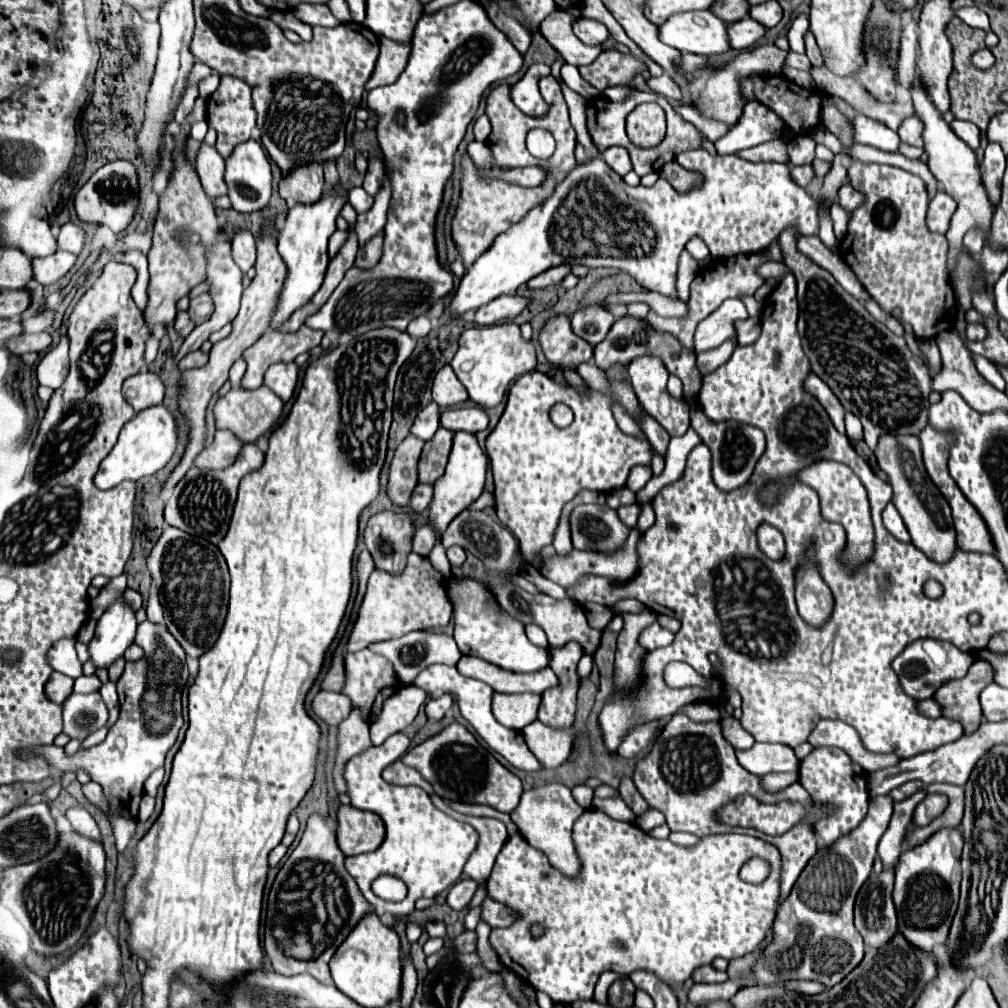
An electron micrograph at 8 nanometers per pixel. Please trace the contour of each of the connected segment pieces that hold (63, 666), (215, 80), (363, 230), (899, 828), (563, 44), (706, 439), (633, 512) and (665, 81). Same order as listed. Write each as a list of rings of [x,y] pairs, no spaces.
[[[60,640],[60,644],[54,644],[52,652],[48,652],[48,660],[52,662],[52,668],[60,674],[66,674],[70,678],[82,676],[82,662],[76,656],[74,640]]]
[[[212,72],[208,78],[204,78],[200,84],[198,84],[198,92],[200,92],[200,98],[208,98],[220,84],[220,74]]]
[[[386,178],[382,190],[376,194],[376,202],[374,202],[372,210],[360,214],[358,220],[356,220],[354,230],[356,230],[356,238],[358,238],[360,246],[364,246],[372,236],[382,232],[382,228],[386,224],[388,204],[390,204],[390,184],[388,184],[388,178]]]
[[[918,790],[912,798],[894,804],[894,816],[892,816],[890,826],[888,826],[888,830],[884,832],[884,836],[880,838],[880,844],[878,844],[878,856],[884,864],[884,868],[892,870],[898,864],[898,858],[902,854],[904,836],[908,832],[908,826],[912,824],[914,808],[924,798],[926,798],[926,790]]]
[[[552,12],[540,24],[540,32],[547,41],[562,55],[566,63],[584,66],[592,64],[598,54],[602,52],[602,46],[586,46],[580,44],[580,40],[572,32],[572,20],[574,16],[568,16],[566,12]]]
[[[694,406],[694,410],[690,408],[690,426],[712,452],[712,478],[716,486],[724,492],[744,486],[750,480],[758,458],[764,452],[764,432],[760,428],[740,422],[712,422],[698,406]]]
[[[634,504],[634,506],[622,506],[622,508],[618,510],[620,520],[622,520],[628,528],[636,528],[636,524],[638,524],[638,514],[640,514],[640,506],[638,506],[638,504]]]
[[[662,74],[660,78],[650,78],[650,80],[648,80],[648,86],[650,86],[652,92],[662,94],[662,96],[668,98],[670,102],[680,102],[680,100],[682,100],[682,92],[680,92],[678,84],[676,84],[668,74]]]

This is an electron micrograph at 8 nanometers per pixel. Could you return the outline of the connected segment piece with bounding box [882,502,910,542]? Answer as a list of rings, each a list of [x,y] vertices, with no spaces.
[[[892,502],[886,504],[886,508],[884,508],[884,512],[882,512],[882,518],[884,518],[886,530],[888,530],[894,538],[898,538],[900,542],[910,542],[910,534],[908,534],[906,526],[904,526],[904,520],[900,518],[900,514],[898,514],[898,510],[896,510],[896,506],[894,506]]]

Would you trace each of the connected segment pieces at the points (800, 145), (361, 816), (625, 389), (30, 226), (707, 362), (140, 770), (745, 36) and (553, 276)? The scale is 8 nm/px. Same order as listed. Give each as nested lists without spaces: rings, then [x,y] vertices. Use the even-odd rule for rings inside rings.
[[[802,134],[802,136],[794,136],[790,142],[788,142],[788,162],[793,166],[800,166],[812,163],[815,159],[815,147],[816,142]]]
[[[340,806],[336,838],[346,856],[376,850],[384,842],[384,836],[386,828],[378,814],[354,806]]]
[[[616,364],[606,370],[606,378],[610,382],[610,394],[602,394],[590,386],[586,390],[578,390],[570,384],[558,384],[550,376],[540,374],[538,370],[520,376],[510,392],[508,392],[508,402],[504,408],[504,414],[496,428],[490,432],[486,438],[486,454],[492,462],[492,474],[494,474],[494,498],[496,498],[496,516],[498,520],[514,532],[514,536],[520,540],[520,550],[522,550],[522,560],[526,564],[536,558],[544,546],[554,542],[554,532],[560,520],[562,506],[570,502],[574,496],[578,496],[582,490],[592,490],[598,494],[608,494],[626,488],[626,478],[634,466],[650,466],[652,464],[652,448],[644,436],[628,436],[624,434],[616,418],[612,414],[612,404],[618,402],[632,418],[636,424],[642,422],[644,410],[628,382],[626,368]],[[554,404],[566,404],[574,412],[574,422],[566,428],[556,428],[550,420],[550,410]]]
[[[30,218],[20,240],[20,250],[30,258],[52,256],[58,250],[56,238],[50,232],[48,222],[40,218]]]
[[[730,338],[730,340],[726,340],[720,348],[716,348],[714,352],[696,356],[696,358],[698,358],[696,364],[698,364],[700,372],[702,372],[702,374],[710,374],[710,372],[714,372],[718,366],[722,366],[722,364],[732,356],[732,352],[734,352],[736,346],[738,346],[738,340],[736,340],[736,338]]]
[[[148,620],[138,624],[134,642],[144,650],[146,658],[134,664],[126,662],[124,674],[118,680],[120,716],[110,728],[106,740],[88,750],[80,748],[74,756],[68,756],[60,746],[34,748],[32,752],[24,752],[24,756],[44,756],[50,766],[60,768],[62,772],[84,770],[90,780],[102,786],[108,804],[108,818],[122,816],[130,822],[138,820],[138,804],[142,798],[144,780],[164,764],[164,756],[174,746],[178,730],[182,728],[180,696],[188,680],[186,654],[174,636],[168,634],[162,626]]]
[[[748,16],[740,22],[728,24],[728,34],[730,34],[730,40],[732,40],[732,48],[736,48],[736,50],[744,48],[746,50],[766,34],[766,28],[762,24],[758,24],[754,18]]]
[[[564,264],[564,266],[556,266],[556,268],[550,268],[548,272],[542,272],[540,276],[532,278],[526,286],[530,290],[542,290],[542,288],[550,288],[550,286],[556,286],[562,282],[564,276],[570,274],[570,266]]]

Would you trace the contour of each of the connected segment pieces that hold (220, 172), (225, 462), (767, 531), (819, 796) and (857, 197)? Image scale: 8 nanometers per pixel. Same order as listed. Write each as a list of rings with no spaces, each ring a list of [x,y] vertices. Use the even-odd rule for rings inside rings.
[[[202,144],[196,156],[196,172],[200,176],[204,192],[210,198],[228,194],[228,186],[224,184],[224,170],[226,170],[224,158],[216,152],[216,148]]]
[[[216,430],[214,444],[200,452],[200,456],[196,458],[196,466],[198,468],[224,470],[236,462],[236,456],[242,452],[244,446],[246,446],[246,442],[236,438],[232,432]]]
[[[762,524],[758,528],[758,544],[760,544],[760,550],[764,554],[768,554],[772,560],[780,560],[786,554],[786,544],[784,544],[782,532],[770,524]]]
[[[814,748],[802,762],[800,762],[800,780],[798,780],[818,808],[832,808],[830,816],[816,820],[814,834],[822,846],[834,844],[838,838],[846,836],[856,828],[866,812],[868,812],[868,788],[866,788],[866,772],[852,764],[852,758],[838,750],[838,748]]]
[[[844,184],[844,186],[840,186],[840,190],[838,190],[838,202],[840,202],[840,206],[842,206],[844,210],[854,212],[854,210],[864,202],[864,196],[862,196],[858,190],[854,190],[850,184]]]

